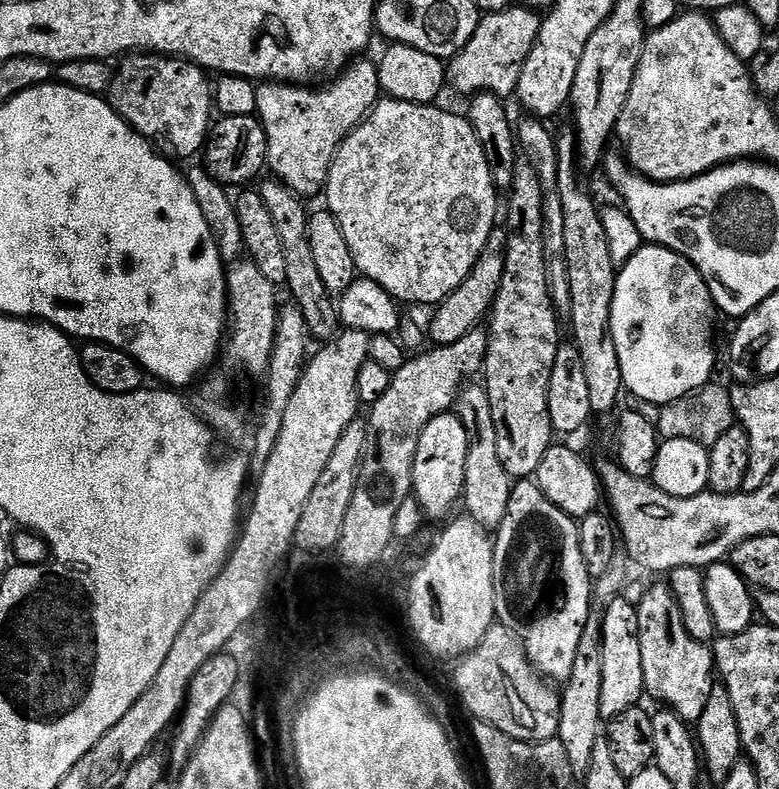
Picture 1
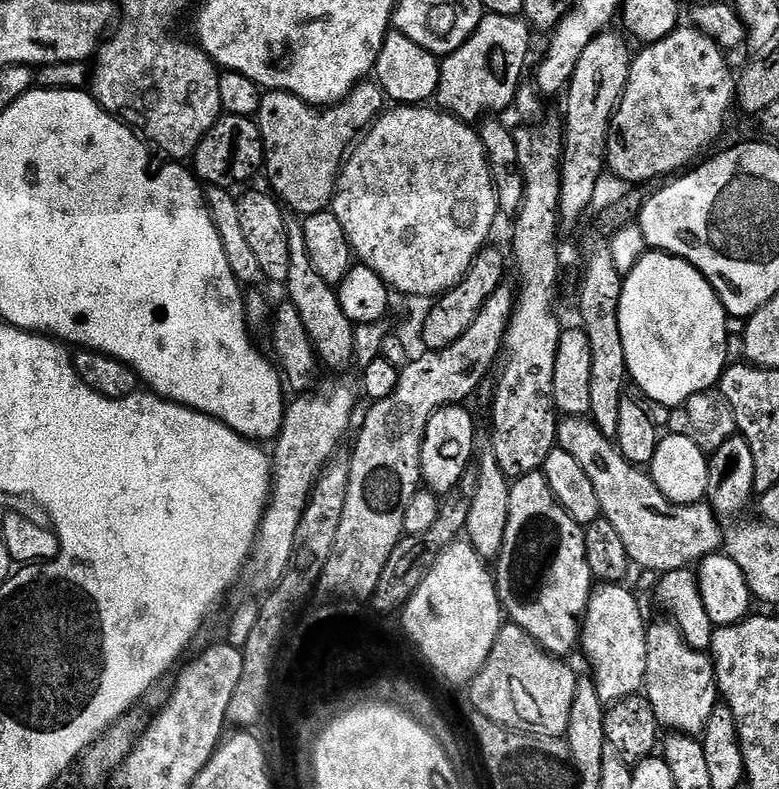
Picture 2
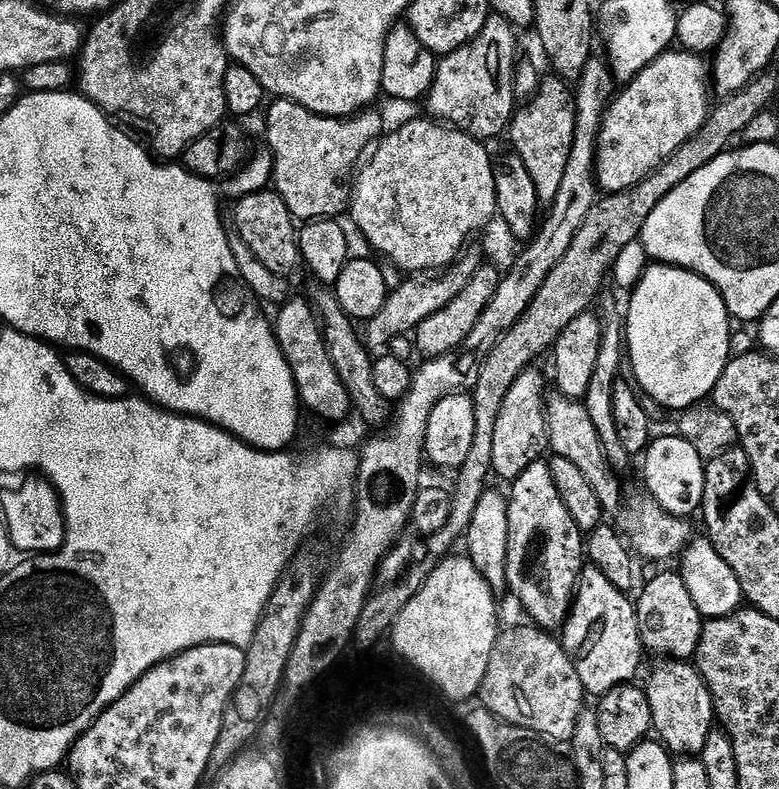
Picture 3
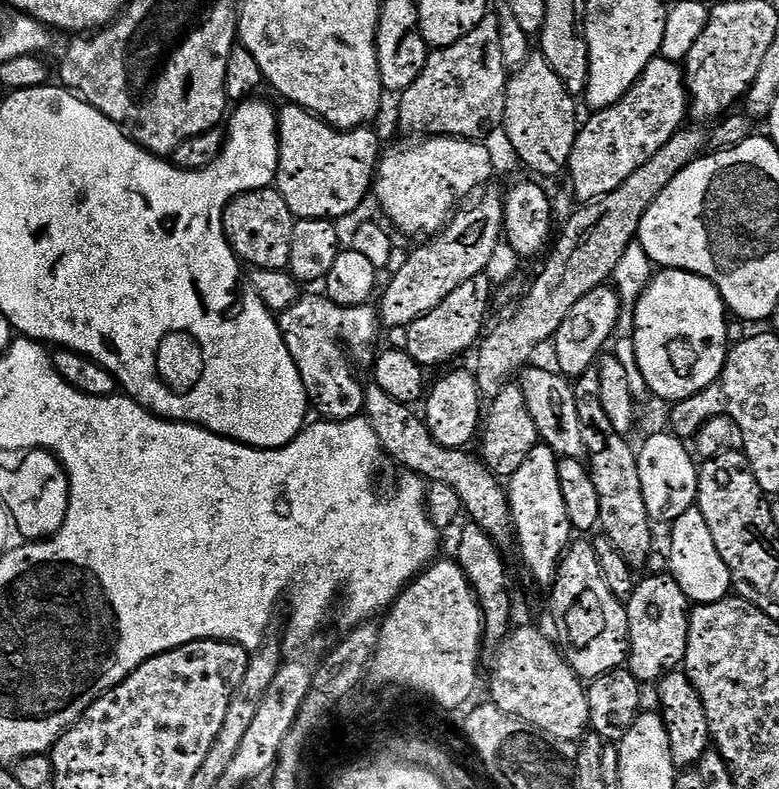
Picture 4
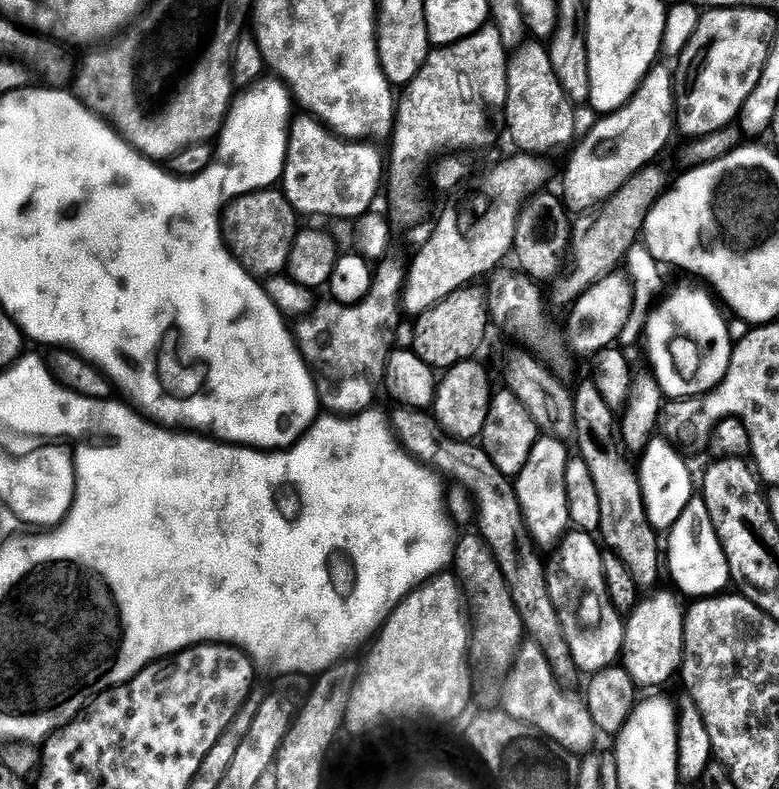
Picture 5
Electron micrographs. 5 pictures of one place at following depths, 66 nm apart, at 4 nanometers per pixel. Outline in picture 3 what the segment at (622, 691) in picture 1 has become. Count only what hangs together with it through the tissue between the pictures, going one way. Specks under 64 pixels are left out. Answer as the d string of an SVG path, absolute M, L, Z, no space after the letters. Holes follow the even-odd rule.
M585 567L576 581L572 607L562 629L562 643L589 697L602 697L614 686L637 679L640 655L645 655L646 649L640 641L636 605L627 598L596 567Z

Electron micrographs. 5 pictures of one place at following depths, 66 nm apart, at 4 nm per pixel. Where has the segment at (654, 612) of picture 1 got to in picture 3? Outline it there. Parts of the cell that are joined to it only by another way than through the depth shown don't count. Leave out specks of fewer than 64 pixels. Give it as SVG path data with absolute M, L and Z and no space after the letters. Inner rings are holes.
M671 658L661 659L659 663L660 665L649 674L648 684L643 685L646 698L650 702L655 735L660 744L677 757L699 757L717 719L710 690L695 663Z

